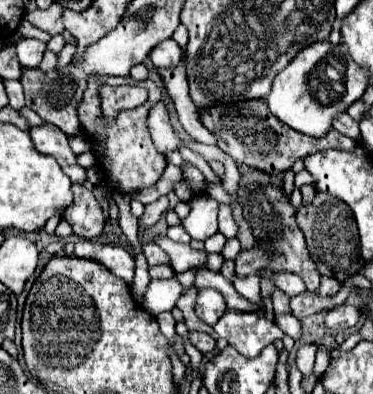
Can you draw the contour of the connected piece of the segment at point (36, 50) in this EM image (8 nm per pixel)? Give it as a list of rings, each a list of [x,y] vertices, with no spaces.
[[[20,39],[16,43],[16,51],[22,67],[38,67],[42,61],[42,53],[46,51],[46,45],[38,39]]]

